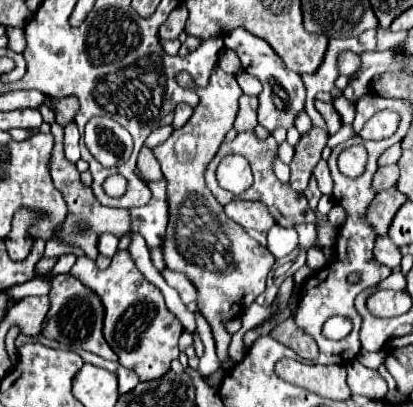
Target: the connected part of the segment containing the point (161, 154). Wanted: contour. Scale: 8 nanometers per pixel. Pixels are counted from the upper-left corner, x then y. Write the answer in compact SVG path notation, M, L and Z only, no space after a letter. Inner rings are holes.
M217 67L211 75L209 85L205 89L199 89L197 93L199 105L195 107L193 117L181 129L175 129L165 143L153 149L167 179L169 203L169 223L161 251L169 269L185 273L193 281L193 285L197 285L197 305L201 307L203 317L213 329L217 355L221 361L225 361L227 347L231 343L231 335L225 331L225 323L229 319L235 319L237 315L243 315L243 311L263 293L267 273L273 265L273 255L267 247L249 237L243 227L227 219L223 205L211 195L205 185L205 169L215 157L225 135L233 127L239 109L237 101L243 91L237 85L235 75L225 73ZM191 185L195 187L193 193L189 191Z

